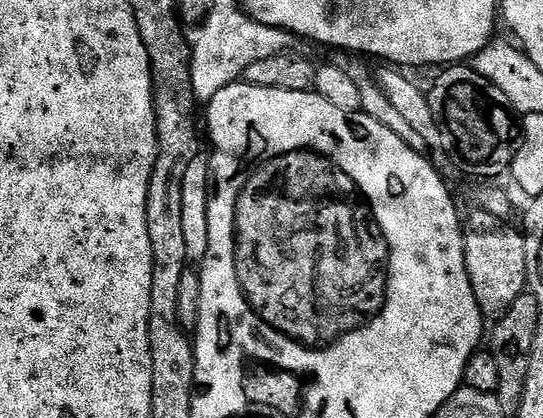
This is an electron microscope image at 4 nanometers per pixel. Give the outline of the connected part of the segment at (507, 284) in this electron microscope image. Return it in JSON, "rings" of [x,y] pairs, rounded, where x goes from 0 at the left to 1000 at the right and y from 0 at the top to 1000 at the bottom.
{"rings":[[[878,502],[866,519],[856,519],[851,550],[855,617],[862,665],[869,675],[869,703],[884,732],[890,758],[915,761],[926,756],[971,696],[969,677],[969,569],[930,524],[893,502]]]}

